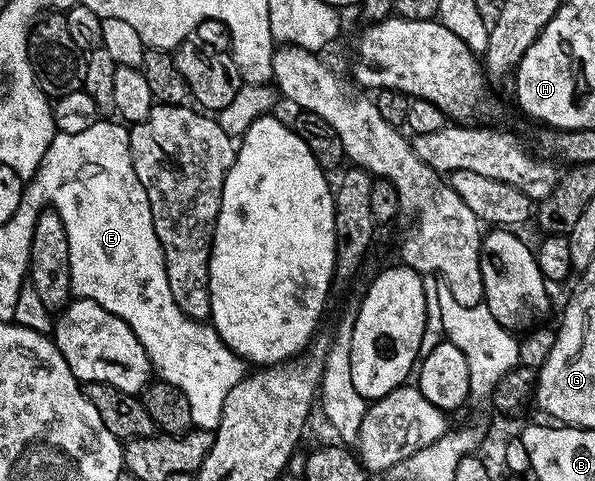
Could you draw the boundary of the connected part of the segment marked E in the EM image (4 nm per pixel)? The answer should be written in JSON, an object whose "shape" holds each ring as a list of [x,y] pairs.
{"shape":[[[100,118],[88,130],[79,131],[78,134],[57,131],[56,136],[50,142],[50,146],[42,158],[40,169],[38,169],[36,175],[31,180],[27,181],[24,195],[28,198],[28,204],[44,204],[51,211],[57,212],[66,226],[68,257],[70,258],[70,270],[72,271],[72,292],[77,297],[98,302],[98,306],[110,310],[110,314],[114,314],[126,321],[134,330],[136,337],[140,339],[141,349],[145,353],[150,352],[150,360],[159,374],[157,377],[163,383],[168,383],[173,388],[179,389],[184,397],[186,397],[188,405],[191,407],[193,425],[201,431],[214,432],[220,424],[222,406],[225,405],[226,394],[230,392],[239,380],[243,380],[247,375],[247,363],[226,347],[215,327],[211,324],[204,325],[201,321],[192,320],[186,314],[182,314],[182,310],[178,310],[178,302],[174,302],[174,294],[170,294],[170,282],[166,282],[164,251],[158,242],[158,234],[154,234],[154,218],[150,214],[150,198],[146,198],[146,186],[142,186],[142,182],[138,182],[138,174],[134,174],[134,162],[132,161],[132,151],[130,150],[130,138],[128,137],[129,129],[115,119],[112,119],[113,121],[108,119],[112,118]]]}

